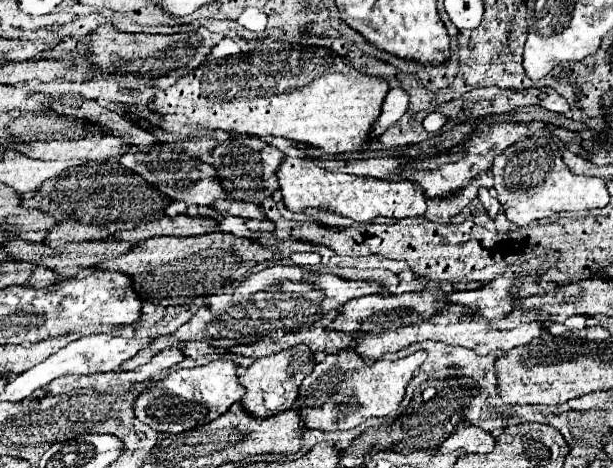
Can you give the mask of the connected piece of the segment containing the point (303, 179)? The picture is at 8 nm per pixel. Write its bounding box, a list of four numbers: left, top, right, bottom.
[277,157,425,223]

